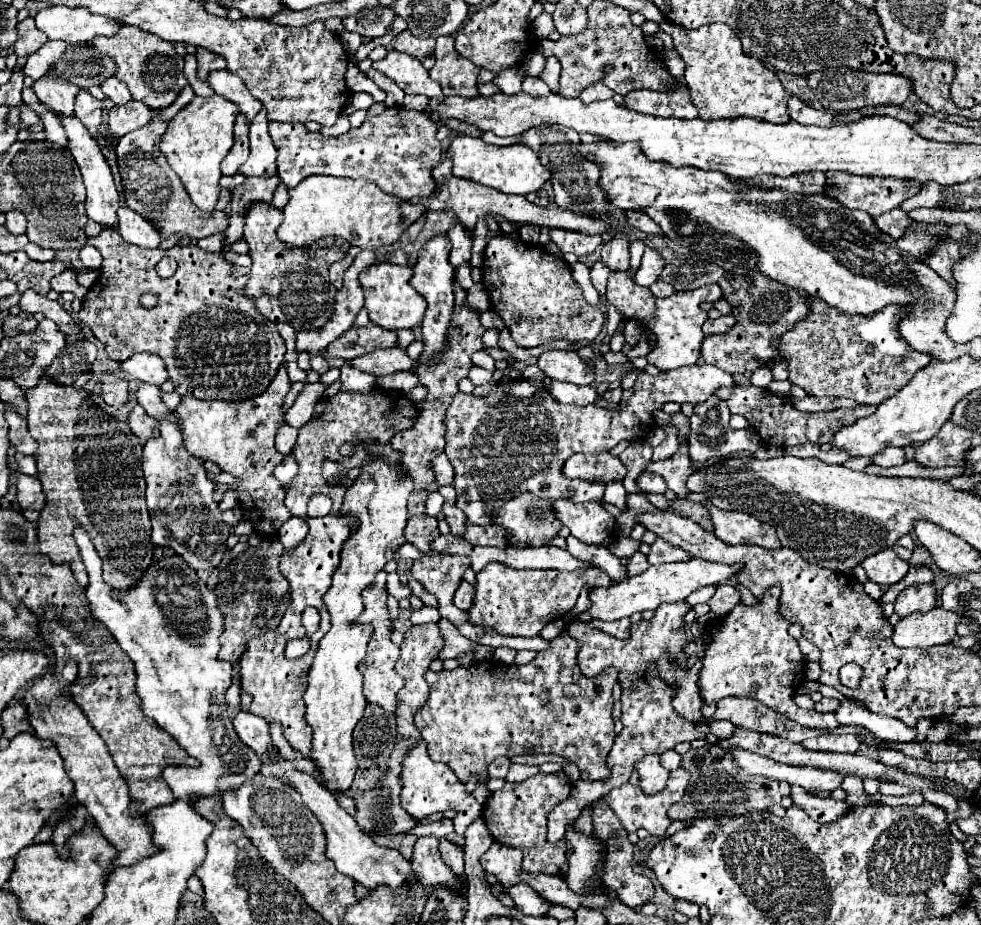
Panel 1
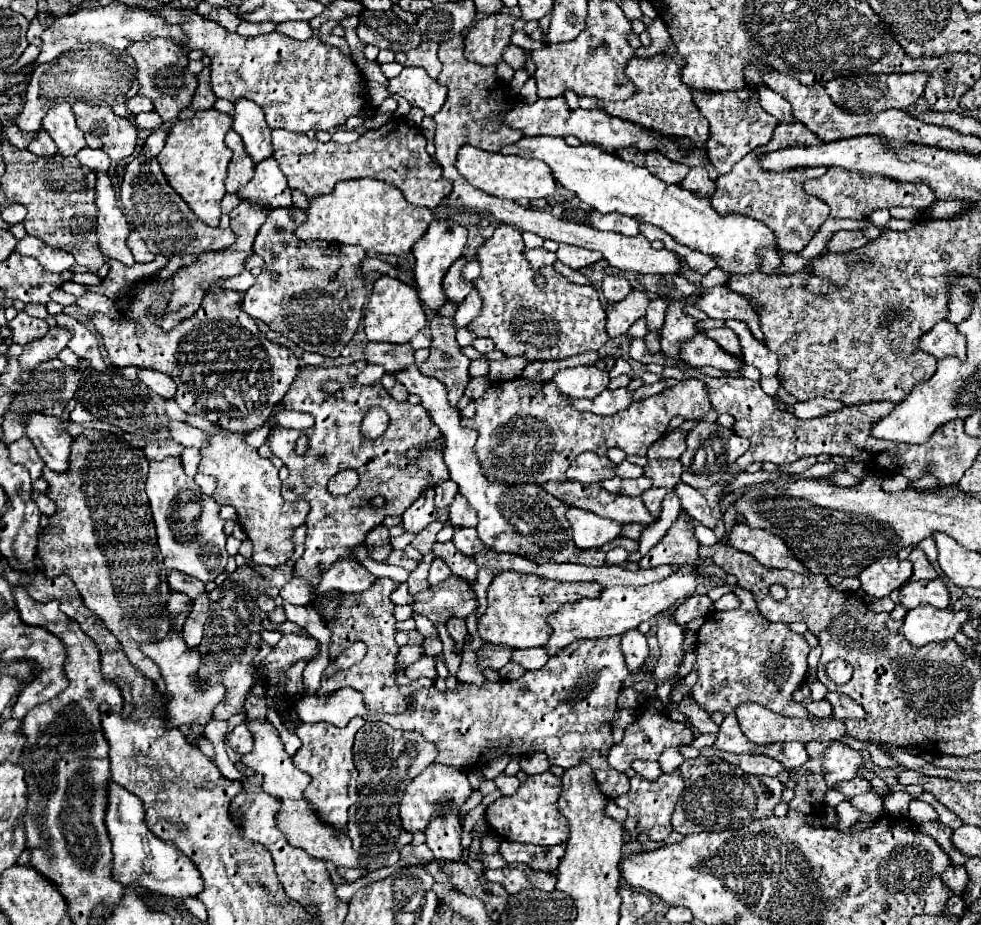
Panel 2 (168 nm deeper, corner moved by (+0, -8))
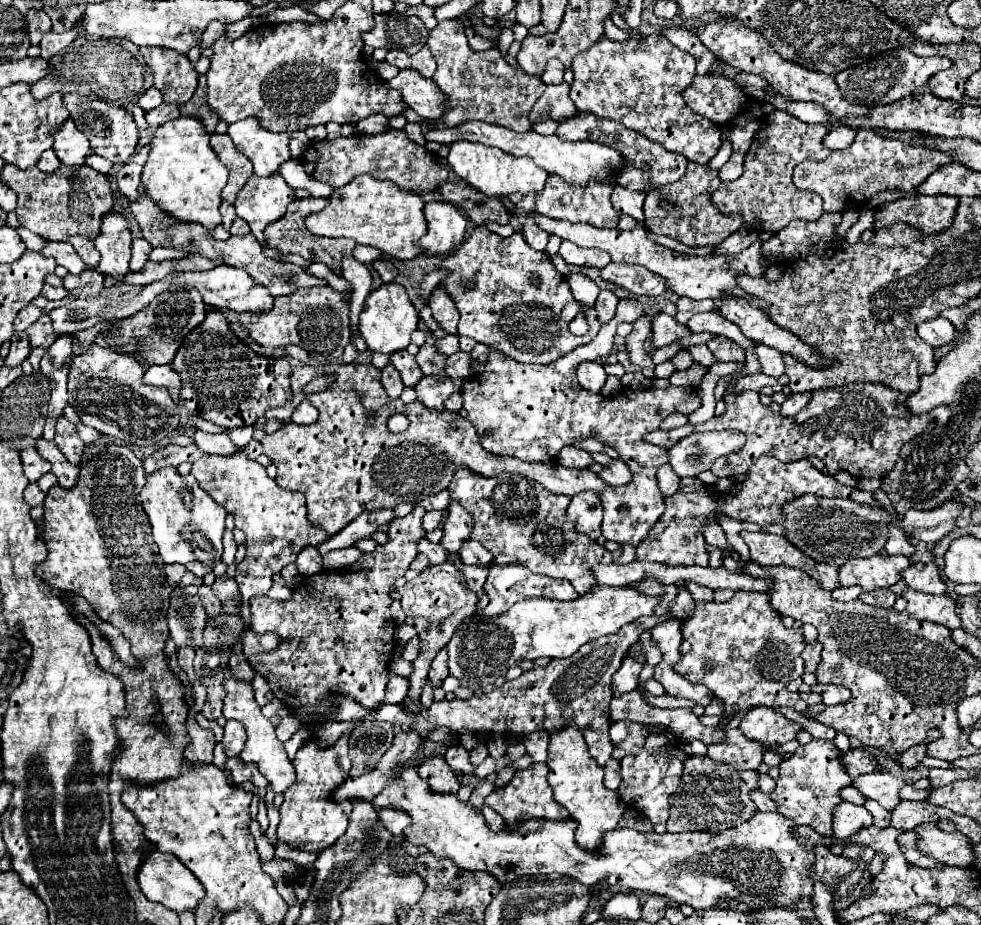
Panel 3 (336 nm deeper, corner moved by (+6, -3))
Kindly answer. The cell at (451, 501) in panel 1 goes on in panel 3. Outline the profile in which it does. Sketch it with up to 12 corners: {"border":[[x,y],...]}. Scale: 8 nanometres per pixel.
{"border":[[478,541],[462,543],[460,559],[468,565],[490,565],[488,553]]}

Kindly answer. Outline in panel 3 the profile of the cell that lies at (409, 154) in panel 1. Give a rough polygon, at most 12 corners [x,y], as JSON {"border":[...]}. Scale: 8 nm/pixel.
{"border":[[404,129],[312,143],[310,177],[344,187],[368,173],[428,195],[448,167]]}

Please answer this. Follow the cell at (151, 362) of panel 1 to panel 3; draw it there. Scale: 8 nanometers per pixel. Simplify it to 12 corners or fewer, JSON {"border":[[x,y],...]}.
{"border":[[170,365],[146,367],[146,385],[178,389],[180,377]]}

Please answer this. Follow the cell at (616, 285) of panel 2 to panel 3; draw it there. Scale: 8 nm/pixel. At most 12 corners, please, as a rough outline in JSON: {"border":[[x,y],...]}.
{"border":[[602,289],[596,305],[600,323],[614,317],[618,297]]}

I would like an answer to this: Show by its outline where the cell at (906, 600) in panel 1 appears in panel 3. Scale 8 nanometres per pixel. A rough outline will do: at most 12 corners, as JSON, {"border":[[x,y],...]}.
{"border":[[934,563],[910,565],[902,579],[910,589],[944,595]]}

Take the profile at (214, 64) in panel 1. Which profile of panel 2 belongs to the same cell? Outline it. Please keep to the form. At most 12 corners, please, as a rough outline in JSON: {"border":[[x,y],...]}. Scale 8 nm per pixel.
{"border":[[210,68],[198,74],[194,100],[178,118],[192,118],[198,110],[208,110],[216,102],[210,88]]}

